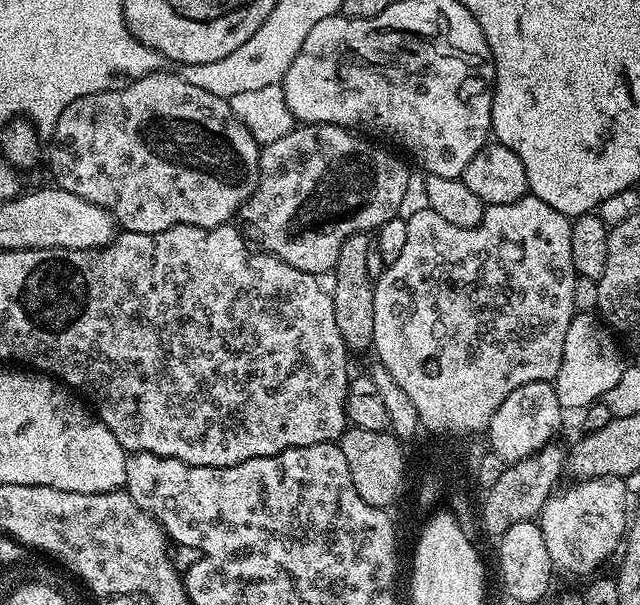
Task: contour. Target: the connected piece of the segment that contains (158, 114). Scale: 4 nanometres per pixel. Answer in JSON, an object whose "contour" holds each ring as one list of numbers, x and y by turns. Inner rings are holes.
{"contour":[[170,70,155,71,140,79,132,79,126,85,110,91,93,93,89,97,81,97,69,105,57,117,55,130,49,136,51,148,46,148,45,163,51,166,54,186,65,189,77,197,85,197,93,205,105,209,113,216,116,224,124,231,133,233,161,233,165,229,175,227,179,223,197,225,198,227,222,227,230,224,239,214,240,207,257,189,259,184,259,153,260,143,254,139,249,129,231,114,228,100,217,97,205,89,197,89,197,85,189,85,183,80,182,74,170,75]]}

